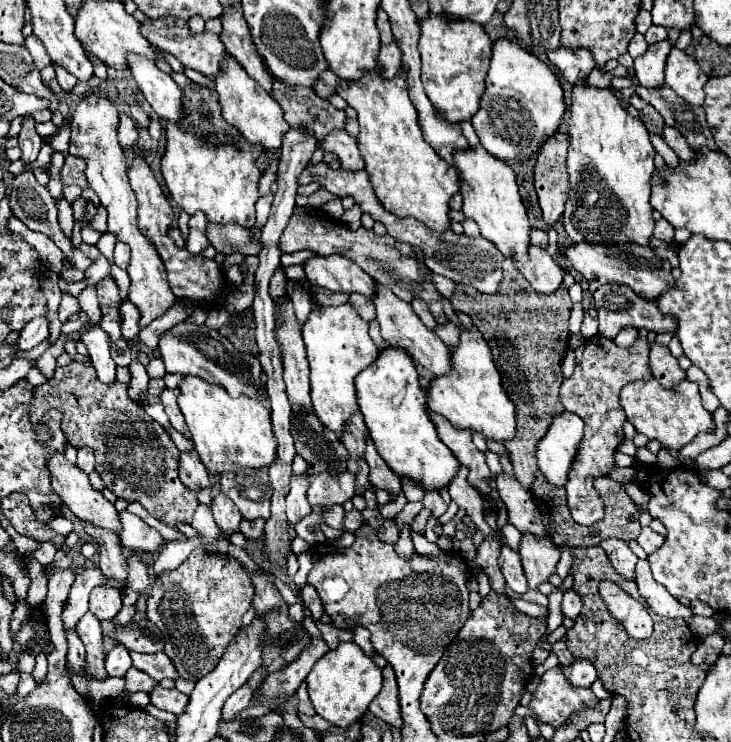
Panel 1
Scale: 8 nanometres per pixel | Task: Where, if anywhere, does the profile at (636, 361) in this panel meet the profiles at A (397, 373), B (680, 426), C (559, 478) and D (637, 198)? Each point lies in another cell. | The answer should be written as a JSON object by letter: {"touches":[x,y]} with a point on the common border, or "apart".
{"A":"apart","B":{"touches":[619,394]},"C":{"touches":[579,442]},"D":"apart"}

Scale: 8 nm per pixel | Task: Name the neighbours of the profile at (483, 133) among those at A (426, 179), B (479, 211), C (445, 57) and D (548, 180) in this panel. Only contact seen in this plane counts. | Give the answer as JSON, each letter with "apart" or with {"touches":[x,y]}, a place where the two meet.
{"A":"apart","B":{"touches":[491,153]},"C":{"touches":[484,83]},"D":{"touches":[545,142]}}

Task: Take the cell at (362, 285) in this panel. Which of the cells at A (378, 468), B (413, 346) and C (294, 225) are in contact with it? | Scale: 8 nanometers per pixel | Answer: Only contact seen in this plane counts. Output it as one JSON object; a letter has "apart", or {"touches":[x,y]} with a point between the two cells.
{"A":"apart","B":{"touches":[374,291]},"C":{"touches":[351,261]}}

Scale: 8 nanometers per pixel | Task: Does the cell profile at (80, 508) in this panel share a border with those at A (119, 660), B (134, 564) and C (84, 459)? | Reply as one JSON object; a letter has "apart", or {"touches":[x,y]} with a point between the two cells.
{"A":"apart","B":"apart","C":{"touches":[79,468]}}

